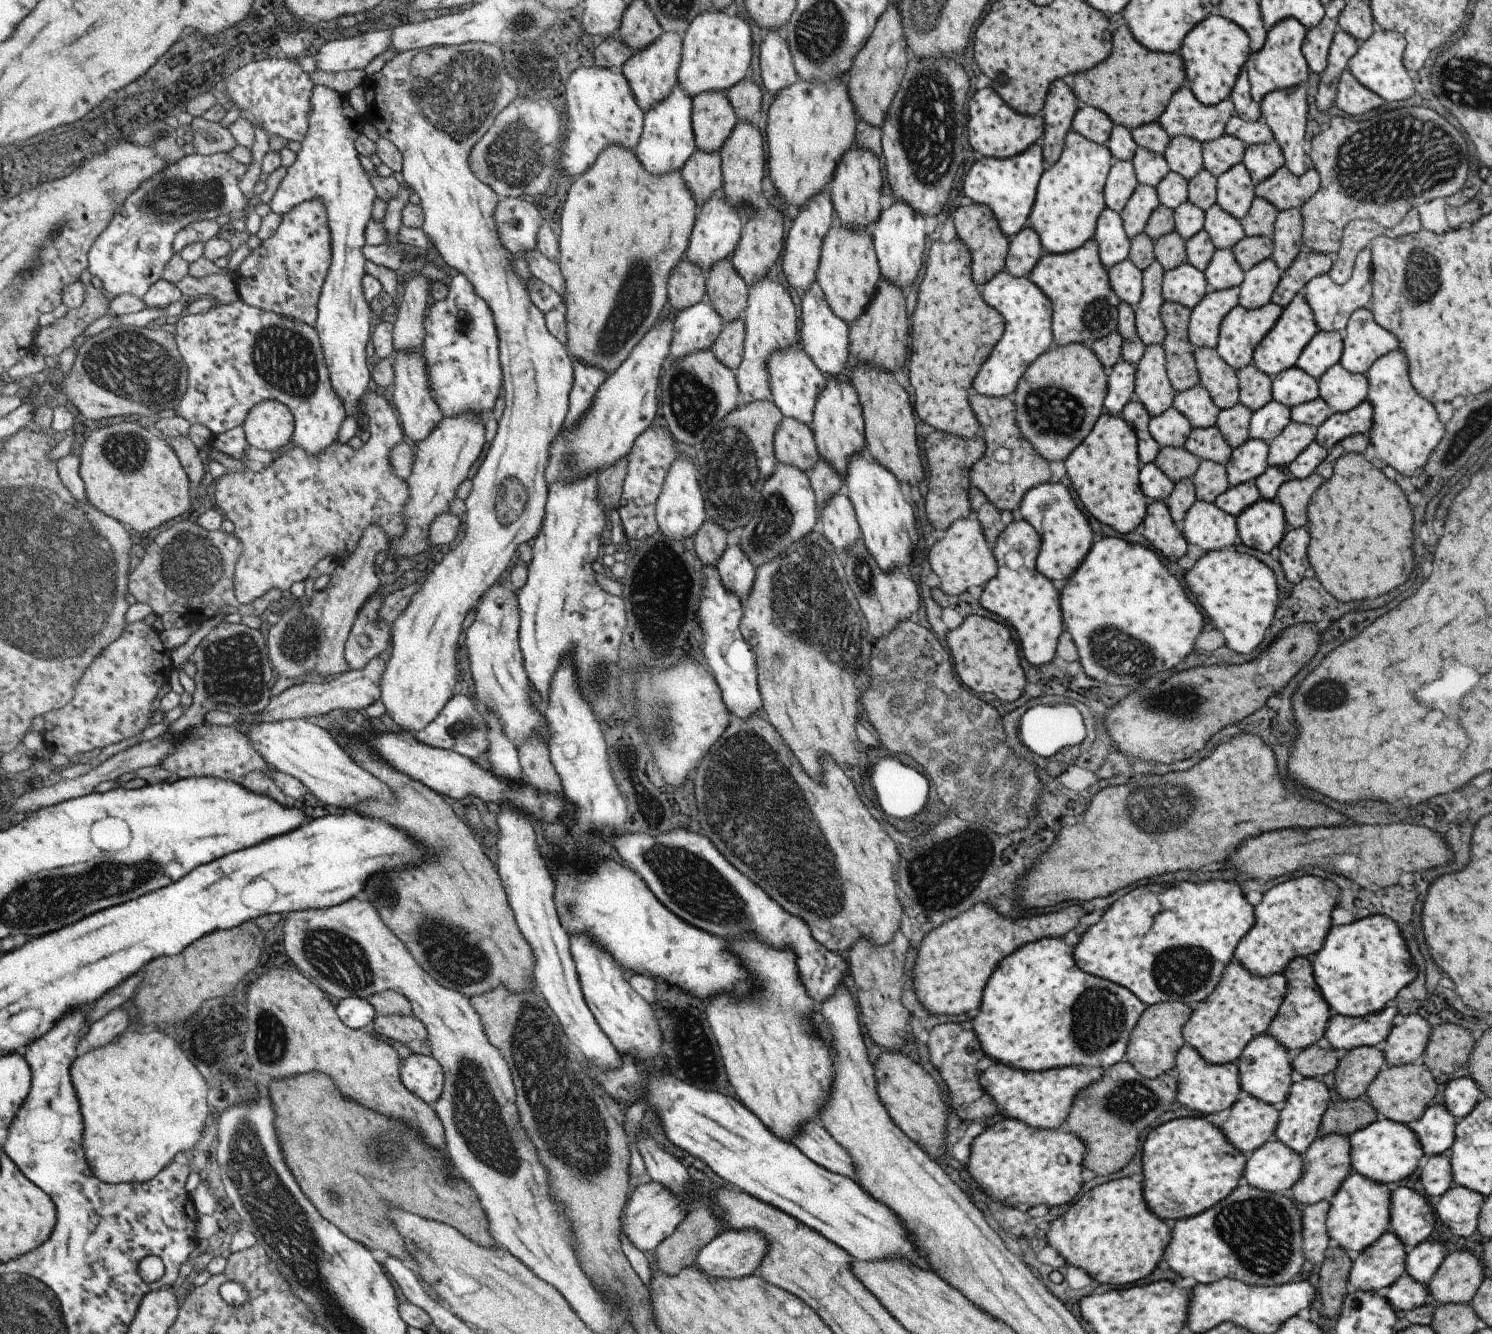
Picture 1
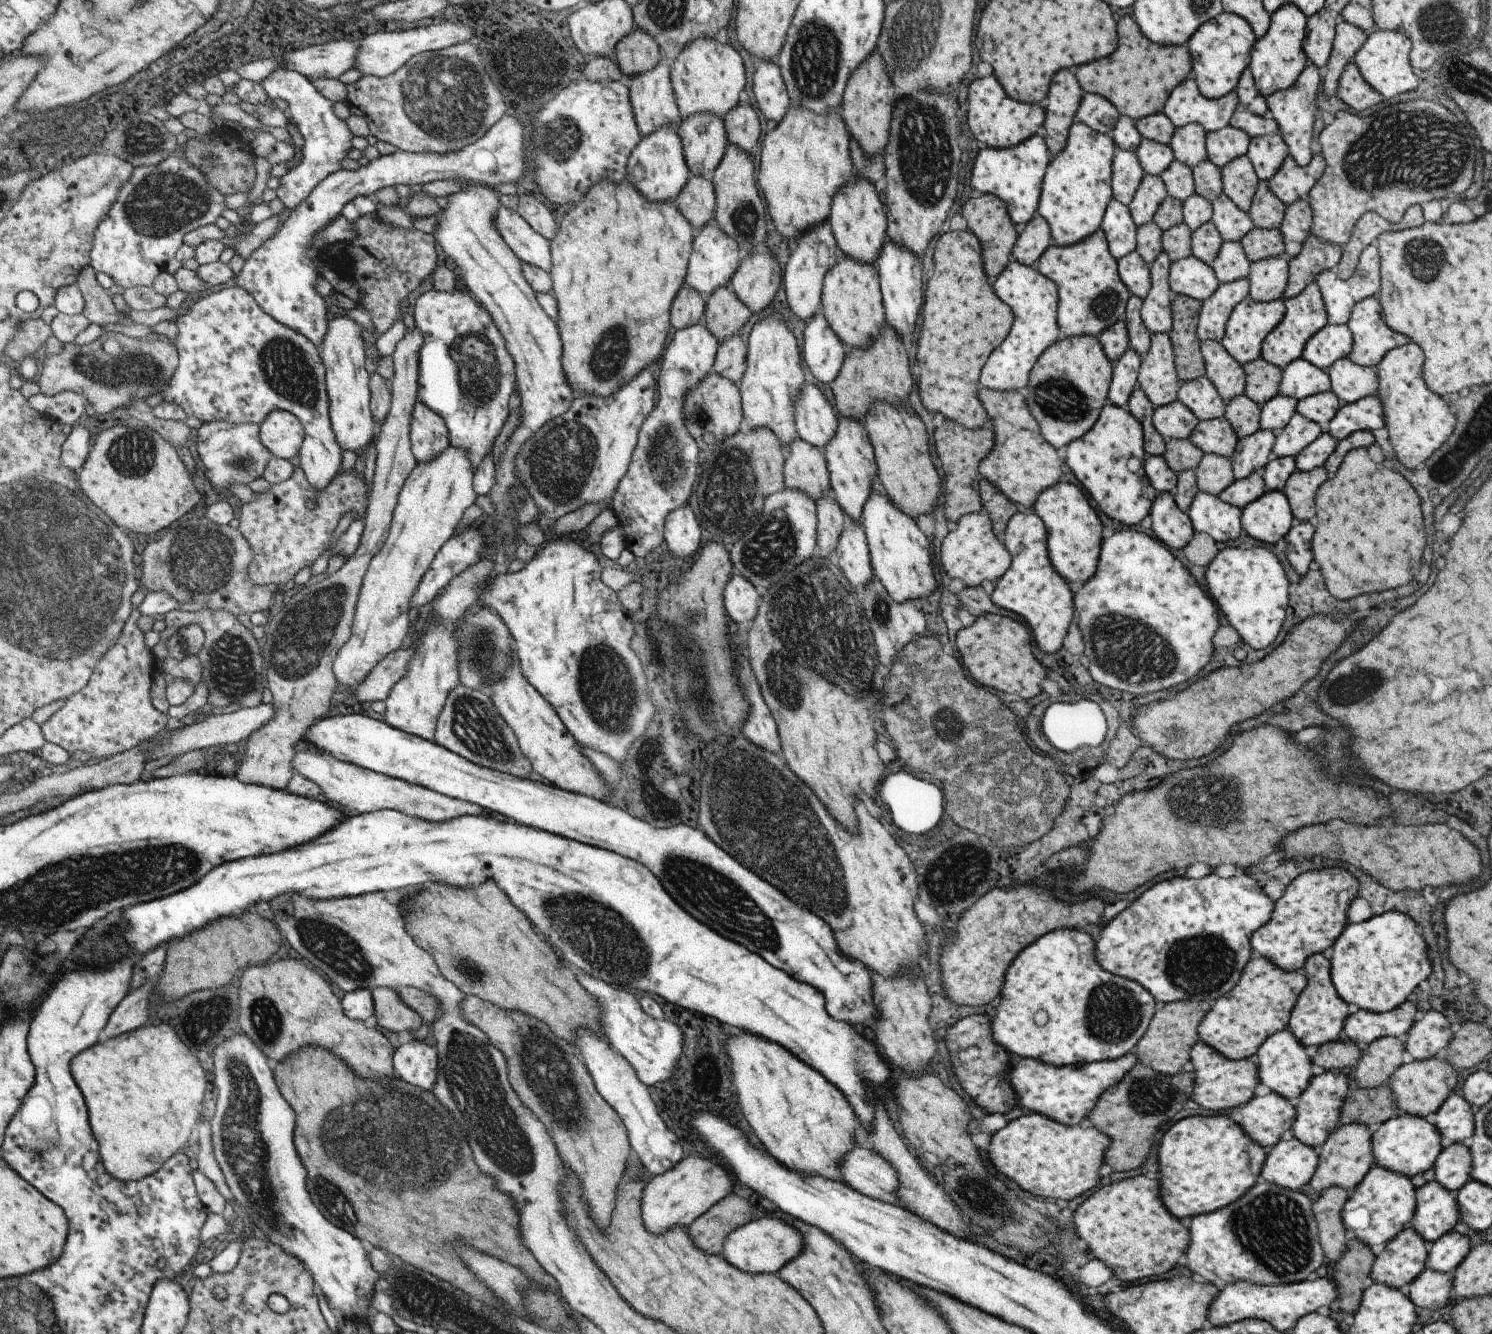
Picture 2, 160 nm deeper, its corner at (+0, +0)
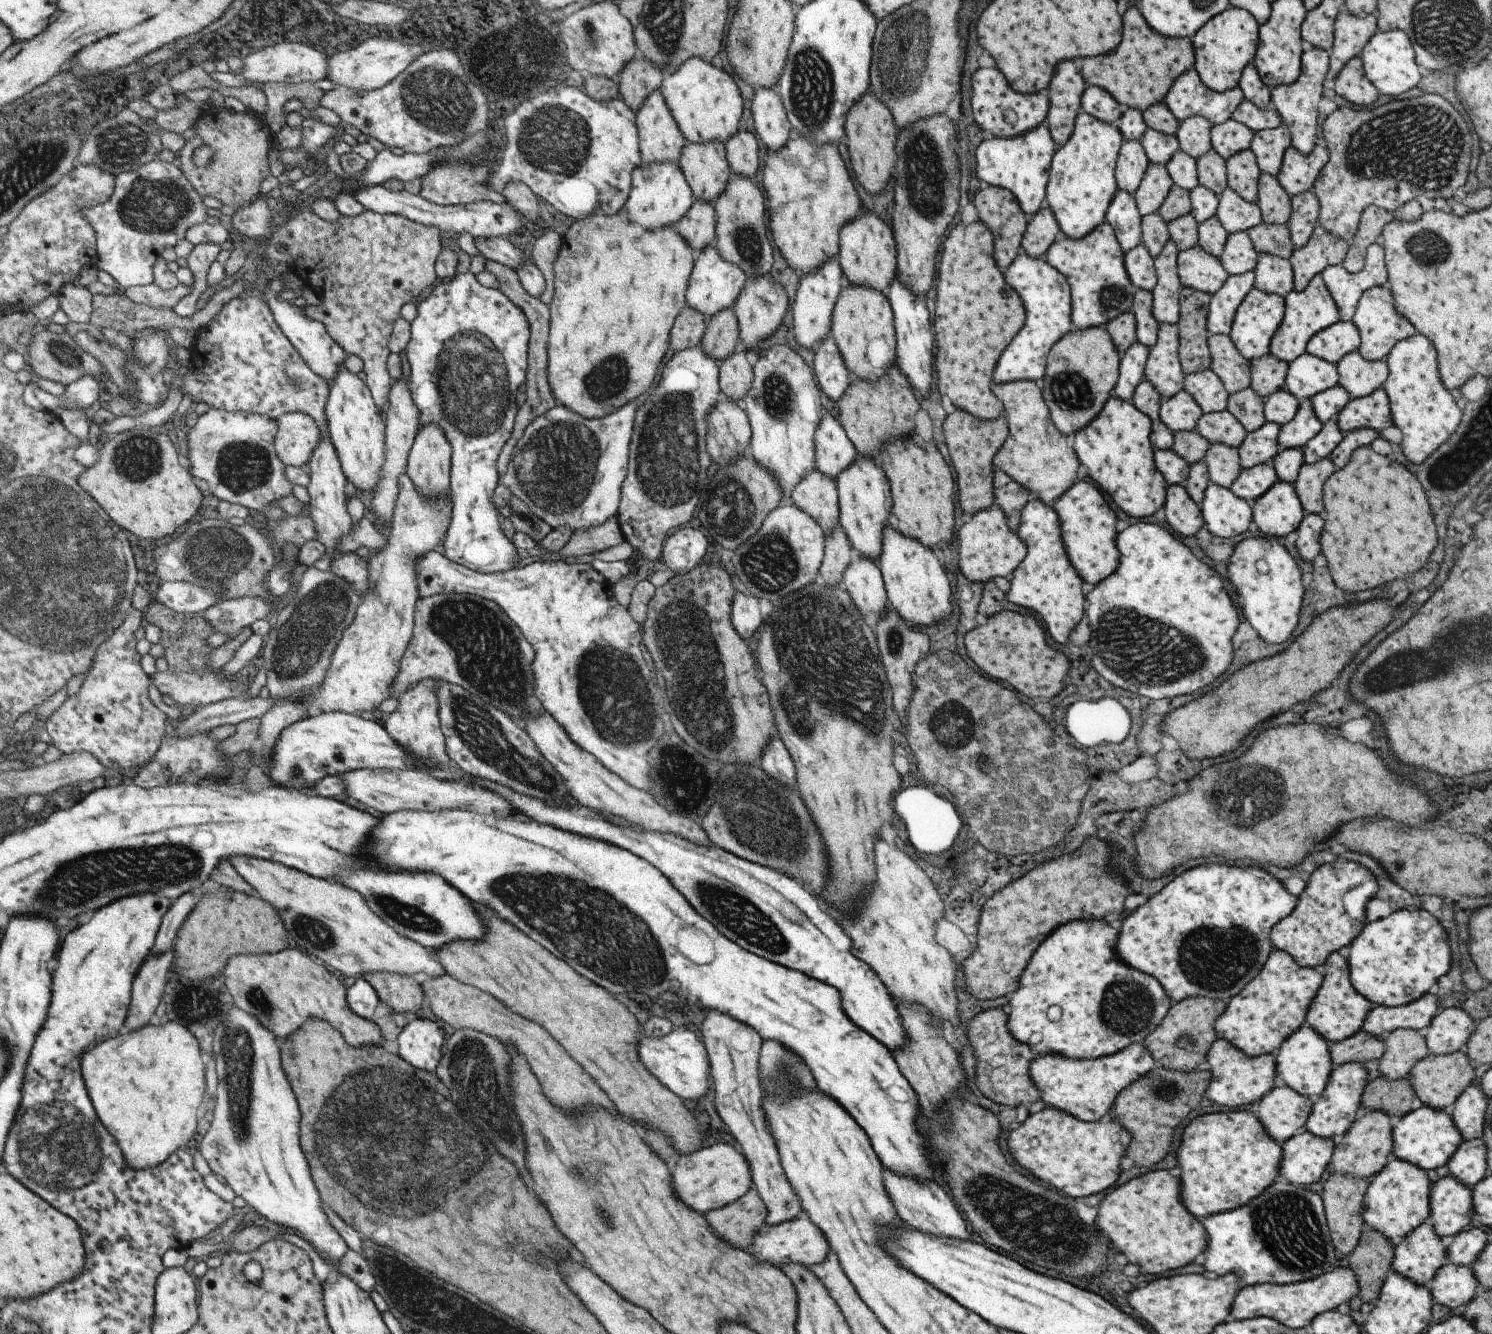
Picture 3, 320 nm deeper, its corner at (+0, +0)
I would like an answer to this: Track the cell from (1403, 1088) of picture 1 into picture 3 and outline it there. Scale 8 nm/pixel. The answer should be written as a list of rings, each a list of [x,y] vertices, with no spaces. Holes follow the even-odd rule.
[[[1455,1051],[1446,1055],[1429,1054],[1413,1065],[1409,1078],[1417,1099],[1423,1105],[1443,1111],[1445,1106],[1454,1102],[1465,1088],[1471,1085],[1471,1080],[1475,1076],[1473,1069],[1474,1067],[1471,1066],[1468,1056],[1463,1052]]]

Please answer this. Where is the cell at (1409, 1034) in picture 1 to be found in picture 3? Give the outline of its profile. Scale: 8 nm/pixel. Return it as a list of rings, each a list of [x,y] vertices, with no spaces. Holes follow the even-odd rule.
[[[1448,1007],[1435,1013],[1422,1032],[1431,1055],[1446,1055],[1466,1044],[1475,1028],[1476,1023],[1461,1008]]]

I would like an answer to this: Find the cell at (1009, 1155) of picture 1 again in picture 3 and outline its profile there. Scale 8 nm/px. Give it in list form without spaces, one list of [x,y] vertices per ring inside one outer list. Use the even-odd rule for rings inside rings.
[[[1053,1107],[1042,1108],[1021,1124],[1013,1125],[1007,1144],[1017,1166],[1076,1200],[1075,1196],[1103,1192],[1117,1180],[1119,1162],[1130,1138],[1130,1132],[1115,1119],[1082,1121]]]

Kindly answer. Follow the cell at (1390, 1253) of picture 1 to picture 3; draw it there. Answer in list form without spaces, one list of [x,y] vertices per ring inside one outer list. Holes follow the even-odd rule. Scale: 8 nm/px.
[[[1429,1222],[1414,1228],[1393,1250],[1391,1270],[1426,1287],[1435,1271],[1448,1262],[1446,1241],[1435,1234]]]

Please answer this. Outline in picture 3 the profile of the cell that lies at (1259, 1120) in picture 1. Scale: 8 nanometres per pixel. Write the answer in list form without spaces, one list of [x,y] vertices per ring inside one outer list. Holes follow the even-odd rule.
[[[1281,1084],[1279,1087],[1273,1086],[1269,1094],[1265,1093],[1265,1098],[1261,1097],[1257,1103],[1257,1118],[1263,1125],[1266,1133],[1281,1146],[1288,1138],[1303,1130],[1304,1124],[1312,1109],[1312,1100],[1305,1095],[1295,1092],[1295,1089]]]

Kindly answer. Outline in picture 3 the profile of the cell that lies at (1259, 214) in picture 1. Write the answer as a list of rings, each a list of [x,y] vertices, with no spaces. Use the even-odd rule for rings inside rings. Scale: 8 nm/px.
[[[1260,173],[1257,188],[1255,203],[1262,221],[1285,225],[1291,212],[1290,196],[1281,188],[1276,177]]]

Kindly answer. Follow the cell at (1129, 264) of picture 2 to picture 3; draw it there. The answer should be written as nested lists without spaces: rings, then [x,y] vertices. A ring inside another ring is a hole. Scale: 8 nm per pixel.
[[[1139,244],[1124,253],[1124,269],[1136,289],[1153,290],[1156,285],[1155,267],[1150,252]]]

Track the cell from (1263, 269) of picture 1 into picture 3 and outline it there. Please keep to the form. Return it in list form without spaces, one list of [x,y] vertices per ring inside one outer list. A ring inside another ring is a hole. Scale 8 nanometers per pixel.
[[[1258,253],[1254,274],[1254,287],[1261,292],[1284,297],[1294,290],[1292,266],[1288,259],[1269,253]]]

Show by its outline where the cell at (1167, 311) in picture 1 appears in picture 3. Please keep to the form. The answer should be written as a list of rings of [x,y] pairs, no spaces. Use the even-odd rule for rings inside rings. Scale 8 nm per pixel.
[[[1181,286],[1178,294],[1178,357],[1185,375],[1210,368],[1206,314],[1211,294]]]

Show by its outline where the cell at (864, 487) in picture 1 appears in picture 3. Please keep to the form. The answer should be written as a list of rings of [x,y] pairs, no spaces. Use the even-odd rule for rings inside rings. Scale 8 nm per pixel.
[[[888,525],[882,530],[882,543],[877,558],[888,604],[912,627],[930,627],[945,620],[951,612],[949,580],[935,555],[919,541],[908,539]]]

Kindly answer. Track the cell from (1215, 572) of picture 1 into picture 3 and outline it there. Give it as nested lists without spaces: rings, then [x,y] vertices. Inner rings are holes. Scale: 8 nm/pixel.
[[[1245,538],[1238,542],[1227,558],[1227,580],[1235,589],[1239,600],[1235,603],[1245,620],[1257,631],[1266,643],[1281,644],[1289,640],[1294,628],[1298,626],[1300,609],[1304,597],[1304,586],[1301,585],[1301,569],[1289,555],[1287,549],[1273,538]]]

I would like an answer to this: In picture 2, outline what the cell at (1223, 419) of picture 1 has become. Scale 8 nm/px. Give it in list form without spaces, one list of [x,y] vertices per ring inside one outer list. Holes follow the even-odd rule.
[[[1241,394],[1224,403],[1222,416],[1231,425],[1239,439],[1249,436],[1260,428],[1258,414],[1260,406],[1247,395]]]

